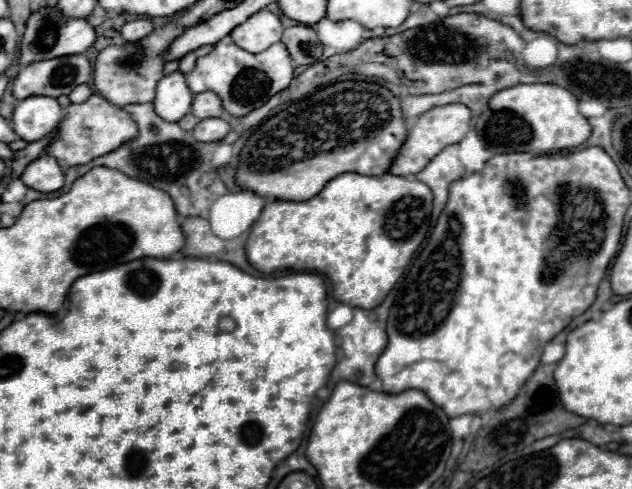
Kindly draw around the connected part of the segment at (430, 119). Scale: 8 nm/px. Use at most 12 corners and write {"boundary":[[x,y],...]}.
{"boundary":[[464,104],[436,106],[410,128],[390,172],[418,174],[472,120]]}

